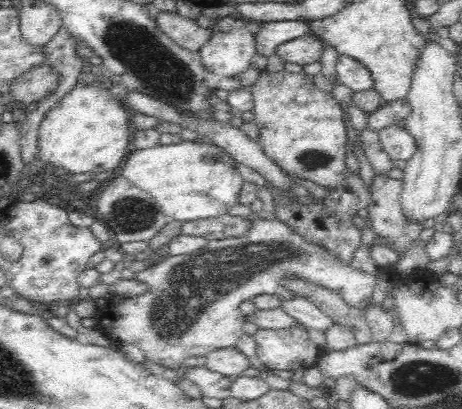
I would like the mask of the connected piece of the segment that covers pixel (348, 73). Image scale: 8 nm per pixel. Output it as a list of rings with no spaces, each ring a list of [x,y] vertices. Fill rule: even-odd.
[[[340,55],[336,62],[337,81],[348,86],[353,93],[374,88],[375,83],[371,73],[358,60],[350,56]]]

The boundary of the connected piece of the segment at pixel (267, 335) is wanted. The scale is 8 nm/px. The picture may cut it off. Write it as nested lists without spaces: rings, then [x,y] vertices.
[[[302,326],[278,330],[258,329],[253,335],[258,360],[271,370],[304,370],[316,366],[322,355]]]

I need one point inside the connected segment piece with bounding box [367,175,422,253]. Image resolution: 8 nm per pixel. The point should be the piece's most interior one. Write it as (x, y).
(386, 219)

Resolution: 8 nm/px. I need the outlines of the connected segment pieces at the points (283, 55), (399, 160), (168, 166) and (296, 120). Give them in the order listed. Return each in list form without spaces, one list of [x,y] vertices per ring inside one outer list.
[[[310,32],[300,38],[284,41],[284,44],[276,46],[275,55],[284,63],[297,64],[304,67],[306,64],[320,61],[325,50],[323,42]]]
[[[390,125],[377,133],[380,146],[397,164],[402,165],[415,154],[416,141],[406,129]]]
[[[180,141],[144,150],[132,150],[122,162],[120,174],[156,201],[168,220],[198,220],[218,217],[237,205],[243,183],[231,155],[210,142]]]
[[[265,70],[258,80],[250,86],[254,104],[253,123],[260,129],[257,140],[263,147],[264,154],[275,162],[284,172],[294,174],[304,180],[312,180],[320,186],[334,188],[346,174],[346,126],[340,109],[340,102],[333,95],[319,90],[314,79],[306,74],[290,74],[287,71],[269,74]]]

